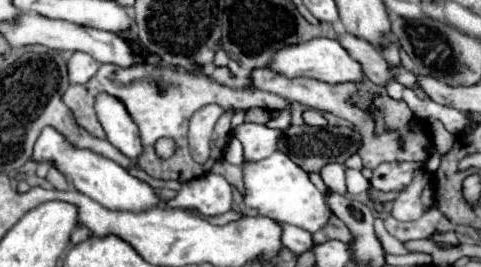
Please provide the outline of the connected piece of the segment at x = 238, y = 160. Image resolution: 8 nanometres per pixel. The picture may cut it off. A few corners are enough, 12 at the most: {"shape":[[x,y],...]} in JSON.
{"shape":[[232,136],[224,148],[224,160],[240,166],[244,150]]}

